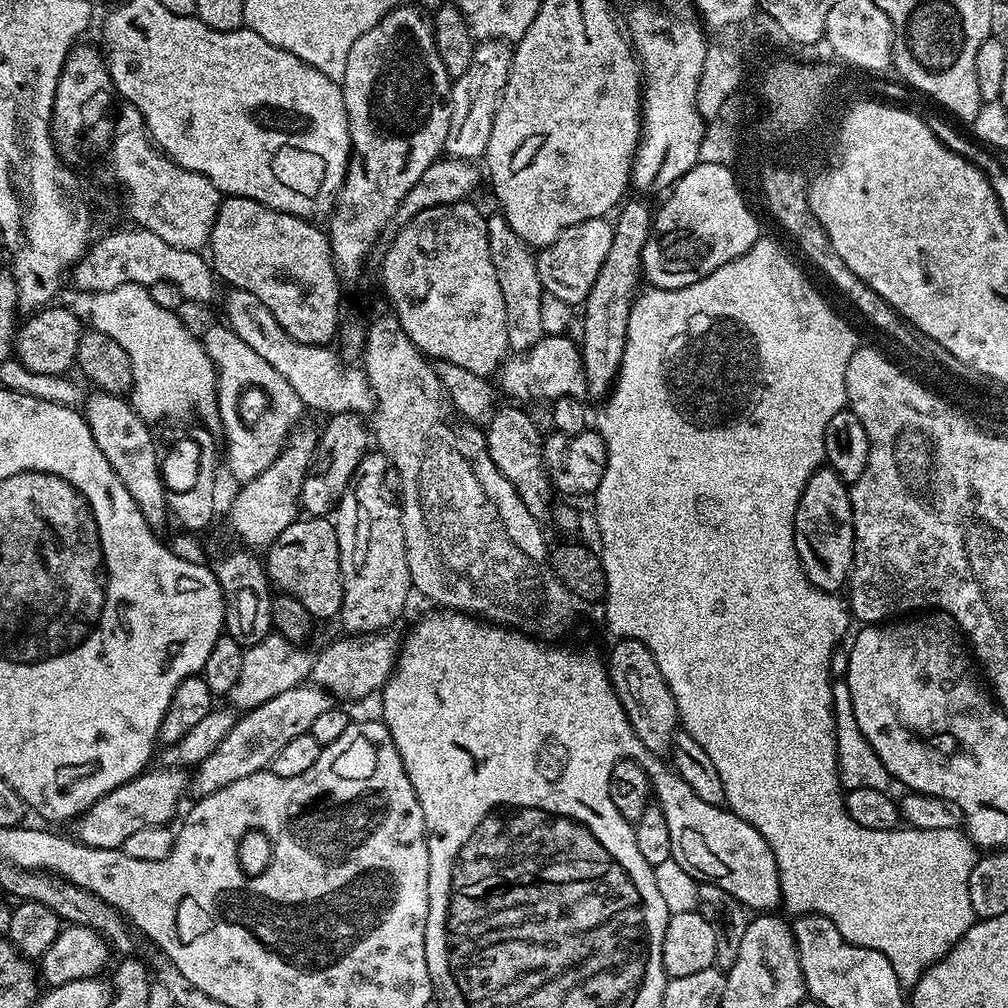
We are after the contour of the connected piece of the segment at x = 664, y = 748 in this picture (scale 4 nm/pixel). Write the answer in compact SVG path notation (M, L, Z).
M617 639L615 643L612 653L606 656L606 667L614 690L626 710L630 726L647 750L667 753L678 731L674 694L670 694L670 686L666 686L666 678L662 678L662 670L658 670L654 654L650 654L650 650L642 646L642 642Z

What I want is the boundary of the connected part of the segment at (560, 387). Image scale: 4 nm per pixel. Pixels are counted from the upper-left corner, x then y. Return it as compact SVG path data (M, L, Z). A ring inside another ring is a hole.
M545 334L529 352L509 355L508 359L500 366L498 381L499 391L508 396L517 396L520 400L528 400L531 396L541 396L545 402L557 400L560 396L569 395L575 384L579 385L582 380L582 361L580 350L575 339L571 340L568 334Z

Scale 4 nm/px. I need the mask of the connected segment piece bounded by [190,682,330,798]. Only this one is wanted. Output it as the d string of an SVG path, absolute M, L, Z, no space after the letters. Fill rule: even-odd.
M311 682L299 684L294 690L286 690L283 694L278 694L278 698L270 698L270 702L262 702L262 706L245 711L242 720L237 719L232 725L232 730L228 737L222 742L222 746L206 758L195 773L191 781L190 788L197 797L209 796L212 792L222 790L224 786L230 786L232 782L238 782L240 778L246 778L255 772L263 772L271 769L274 758L278 758L279 752L292 741L298 738L298 734L311 732L314 722L322 715L322 710L330 706L330 697L322 688L317 688Z

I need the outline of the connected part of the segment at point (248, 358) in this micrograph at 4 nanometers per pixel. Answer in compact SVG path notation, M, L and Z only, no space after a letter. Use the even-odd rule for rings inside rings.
M227 323L210 325L202 332L202 339L206 354L216 367L216 405L220 415L220 428L222 433L224 432L222 448L223 451L224 448L228 451L228 472L234 479L240 480L239 482L253 480L274 462L274 458L278 458L290 433L301 423L300 415L306 412L305 404L291 389L289 382L286 382L261 355L246 346ZM252 387L261 388L272 403L268 417L257 428L247 428L240 421L240 391Z

